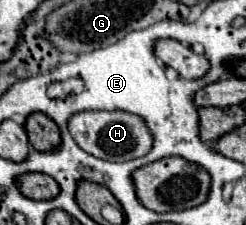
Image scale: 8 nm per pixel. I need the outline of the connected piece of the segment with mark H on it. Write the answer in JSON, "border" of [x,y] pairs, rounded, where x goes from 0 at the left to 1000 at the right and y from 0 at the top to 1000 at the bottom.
{"border":[[[325,493],[301,502],[276,538],[276,582],[301,609],[309,644],[350,680],[431,707],[431,716],[528,716],[577,698],[618,653],[618,600],[593,573],[585,538],[553,511],[496,493]]]}

